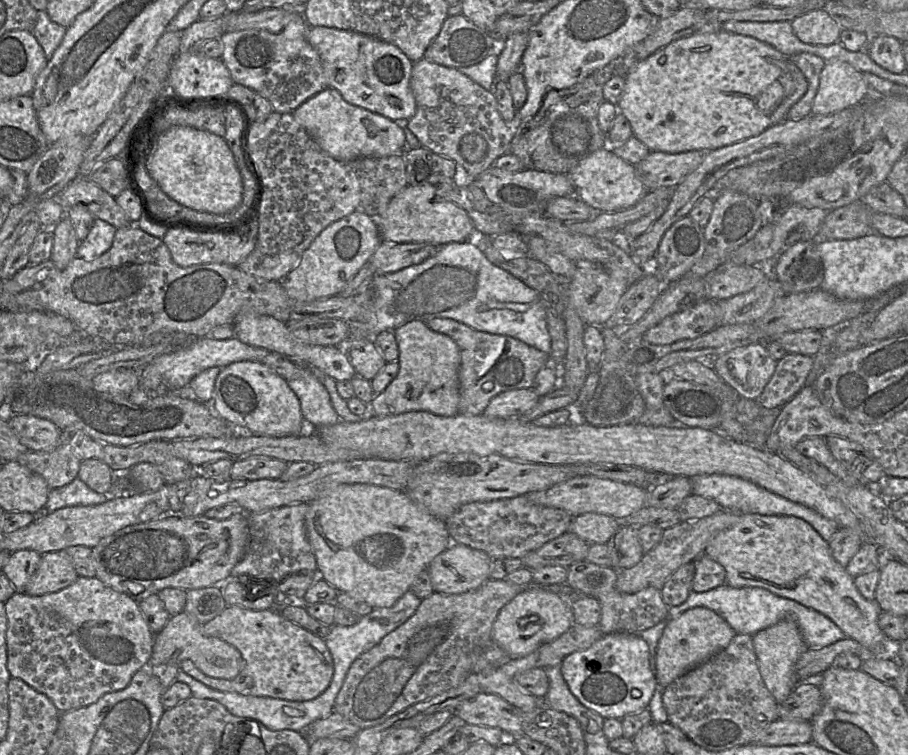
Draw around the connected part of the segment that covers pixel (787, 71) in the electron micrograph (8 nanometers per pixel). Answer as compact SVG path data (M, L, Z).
M724 30L693 33L672 41L653 55L637 63L624 75L624 78L625 86L617 103L618 111L629 121L633 136L645 144L651 152L666 153L712 151L757 136L768 128L785 121L790 108L806 93L808 88L805 76L789 56L753 37Z

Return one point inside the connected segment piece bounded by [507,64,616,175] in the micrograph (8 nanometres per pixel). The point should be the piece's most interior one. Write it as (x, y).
(565, 130)

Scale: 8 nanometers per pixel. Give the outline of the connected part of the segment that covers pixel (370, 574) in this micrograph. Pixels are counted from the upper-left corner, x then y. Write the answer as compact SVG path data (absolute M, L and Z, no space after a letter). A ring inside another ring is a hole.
M339 484L328 489L327 493L312 501L305 518L307 537L317 560L318 578L327 581L338 593L344 592L357 599L365 601L373 608L387 608L393 606L408 590L416 577L427 570L432 560L445 551L451 544L449 531L445 521L431 515L424 508L414 502L405 491L397 491L370 484Z

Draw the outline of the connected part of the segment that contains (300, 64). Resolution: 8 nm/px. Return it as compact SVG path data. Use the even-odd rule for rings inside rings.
M297 11L279 33L257 29L224 33L220 38L224 46L221 59L227 66L233 82L246 86L256 94L265 97L273 110L278 113L292 113L306 100L327 88L328 84L319 54L307 40L308 28L301 11Z

